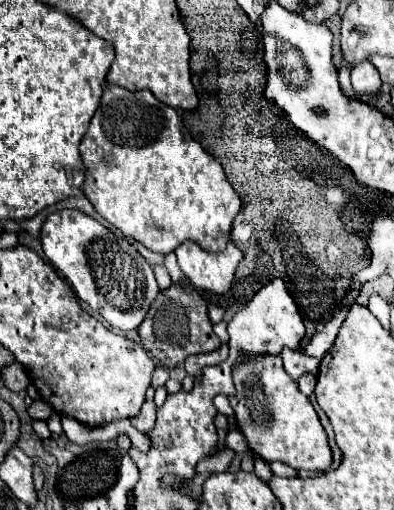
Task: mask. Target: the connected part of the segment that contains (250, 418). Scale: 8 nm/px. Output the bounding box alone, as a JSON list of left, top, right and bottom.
[230,357,332,471]

